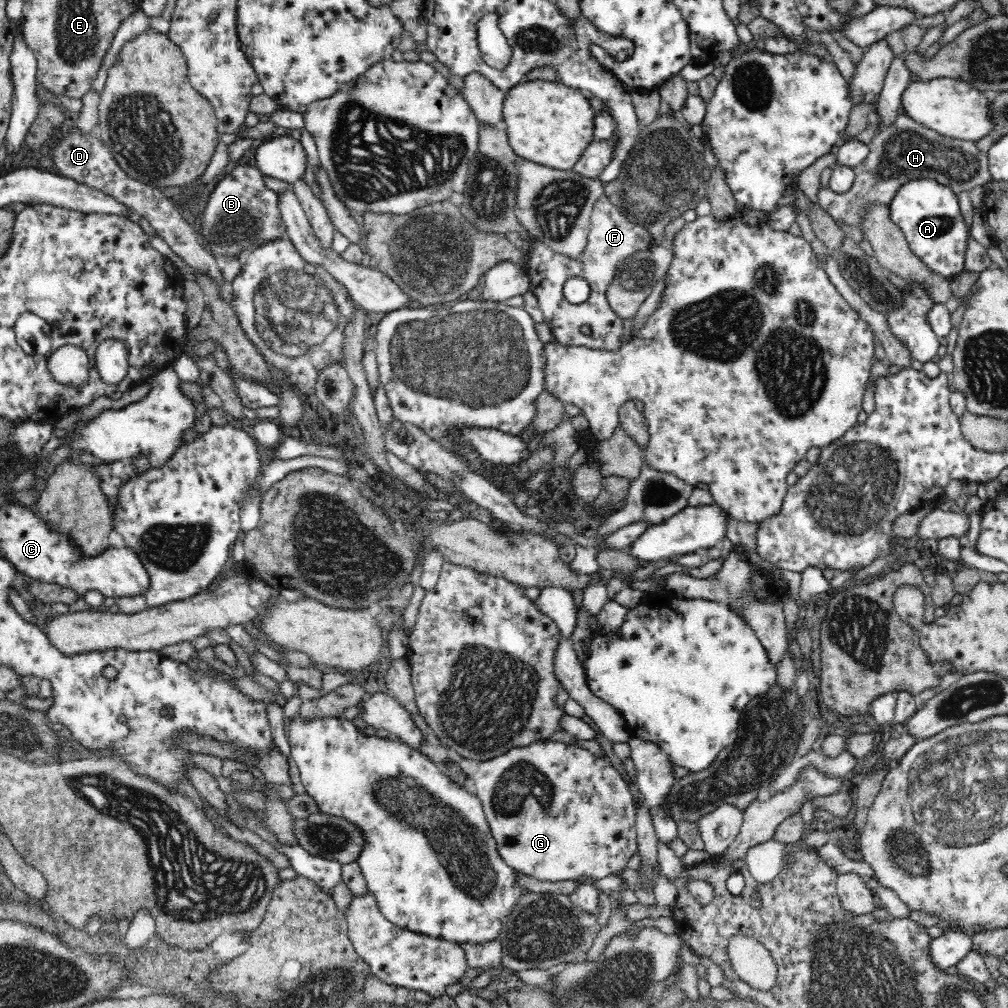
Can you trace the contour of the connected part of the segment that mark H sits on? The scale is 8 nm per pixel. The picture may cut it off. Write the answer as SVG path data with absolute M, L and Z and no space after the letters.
M903 113L898 116L894 126L875 134L868 145L868 156L862 164L855 166L854 184L846 194L836 194L823 187L816 191L818 204L830 213L834 220L859 226L868 203L888 204L898 187L909 180L935 180L950 187L956 195L960 192L972 192L978 186L984 187L995 182L990 173L988 155L980 151L974 141L940 136L933 130L916 124Z

